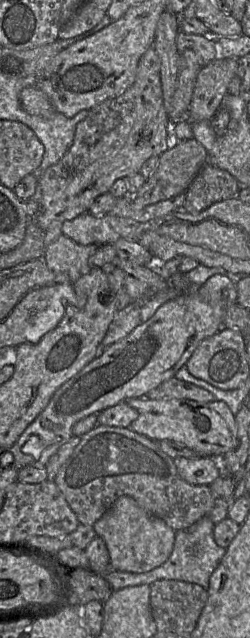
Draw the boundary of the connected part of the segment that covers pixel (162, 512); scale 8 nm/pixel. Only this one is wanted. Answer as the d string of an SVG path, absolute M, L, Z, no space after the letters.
M96 425L81 436L80 443L60 467L53 481L76 514L79 523L90 526L121 496L130 496L148 514L164 520L175 531L186 529L208 515L216 500L209 485L192 485L183 480L177 472L174 458L164 453L155 440L132 431L130 427Z

